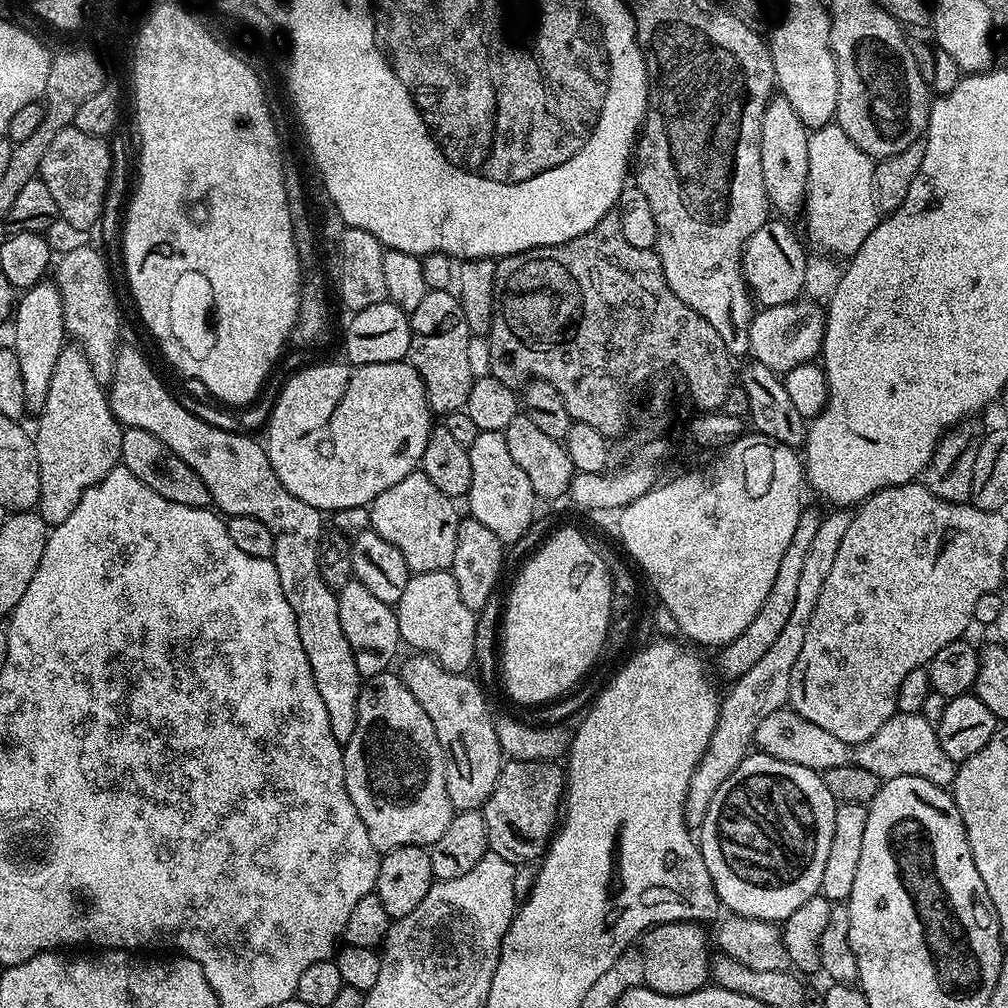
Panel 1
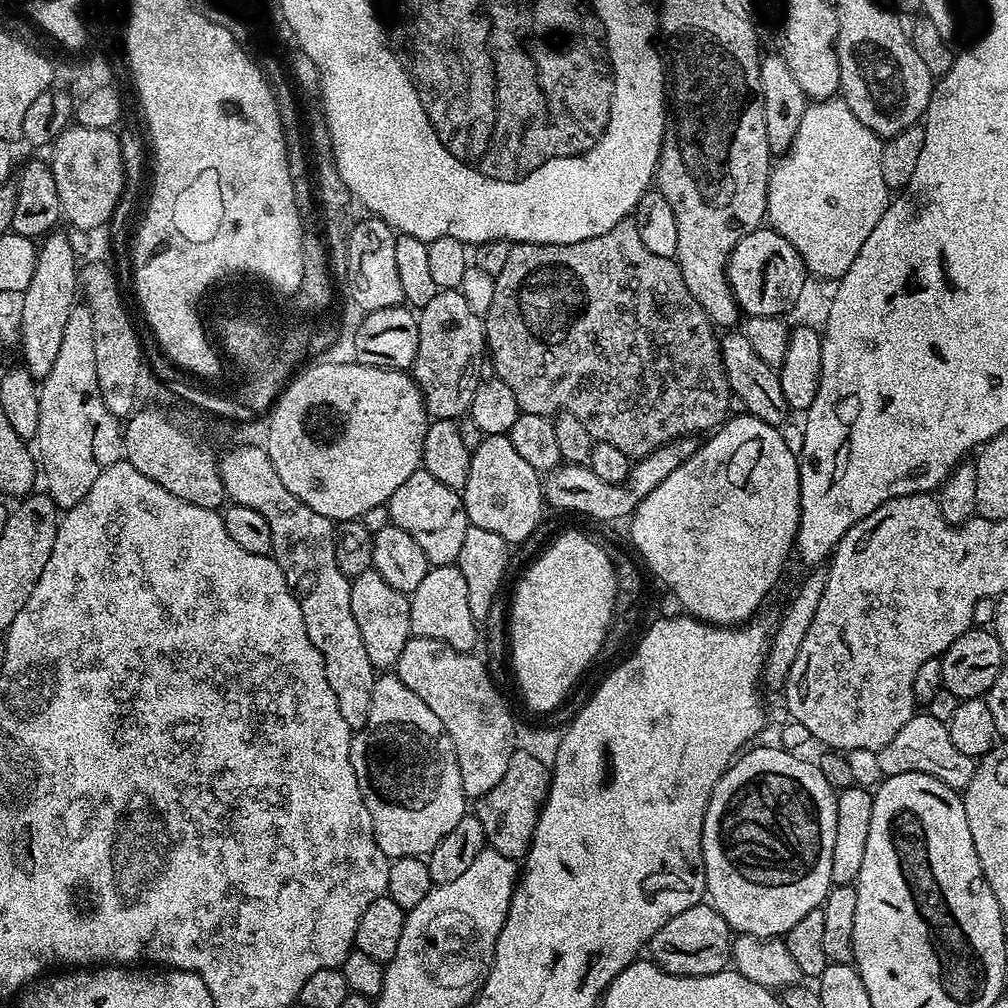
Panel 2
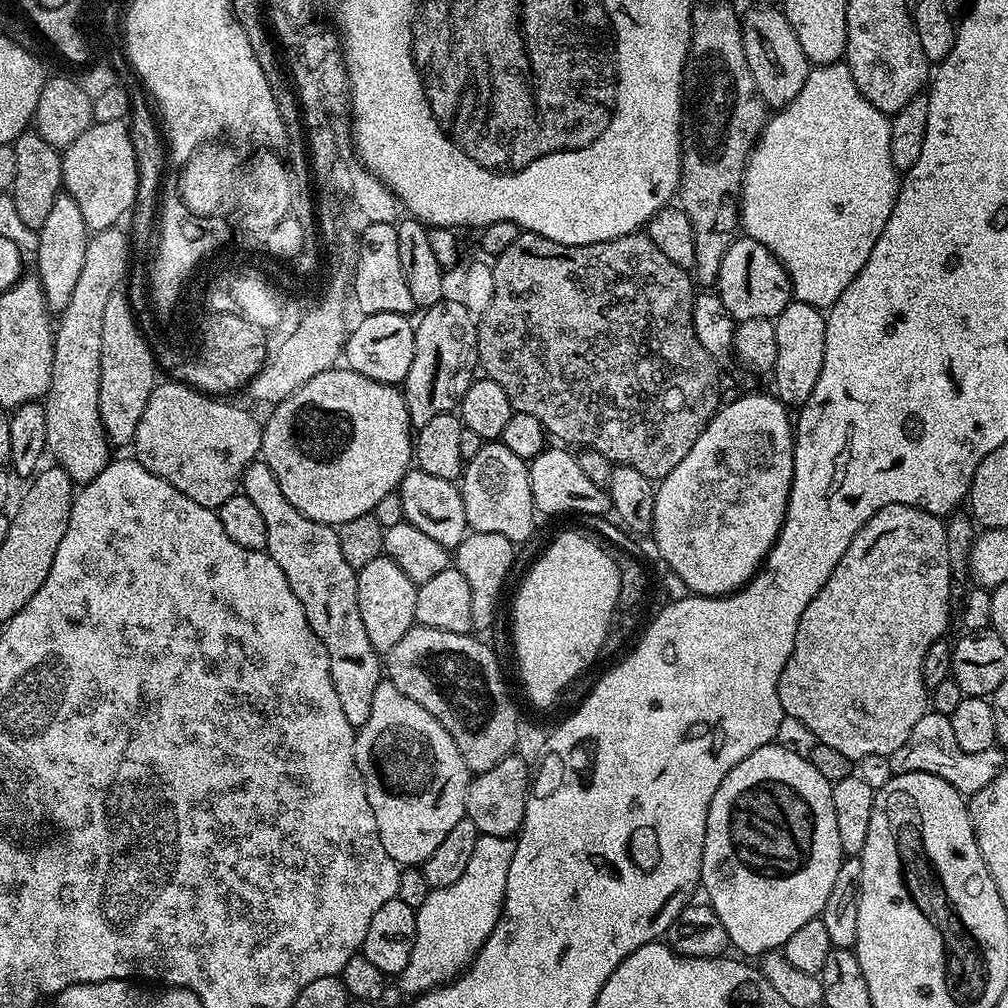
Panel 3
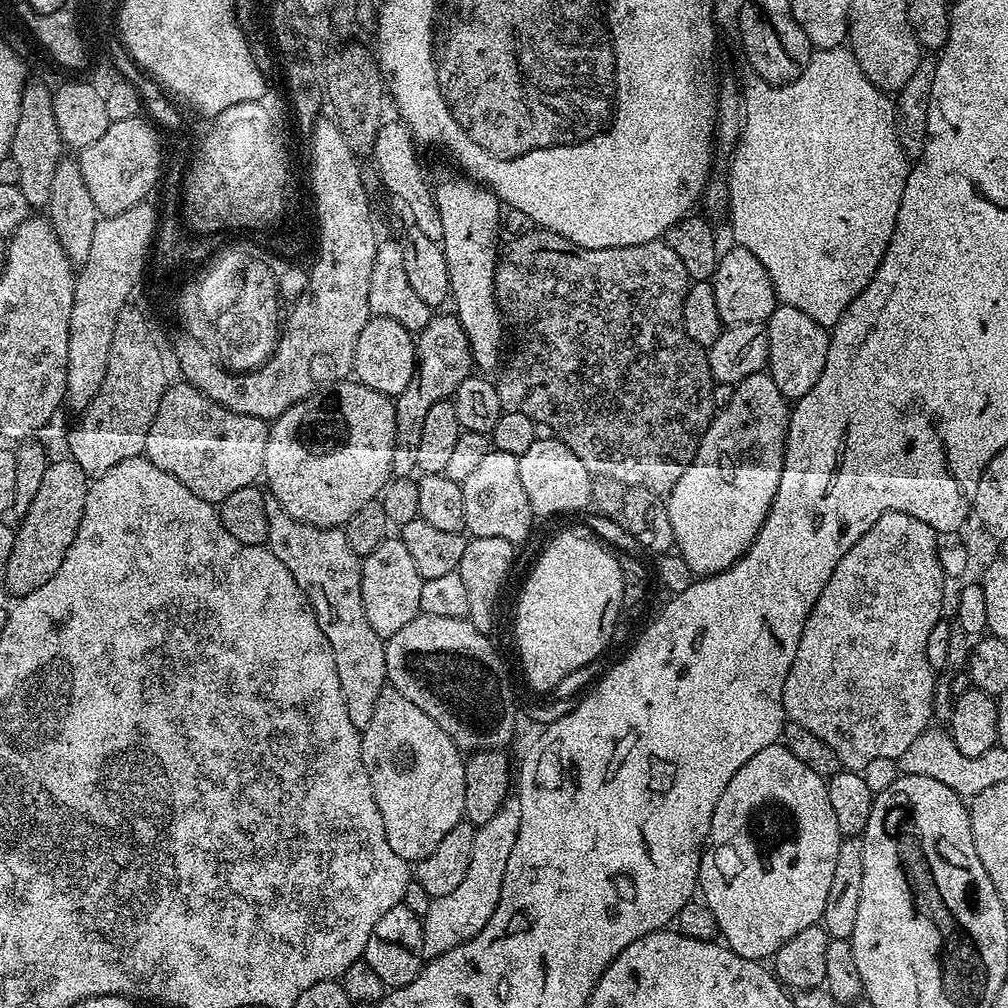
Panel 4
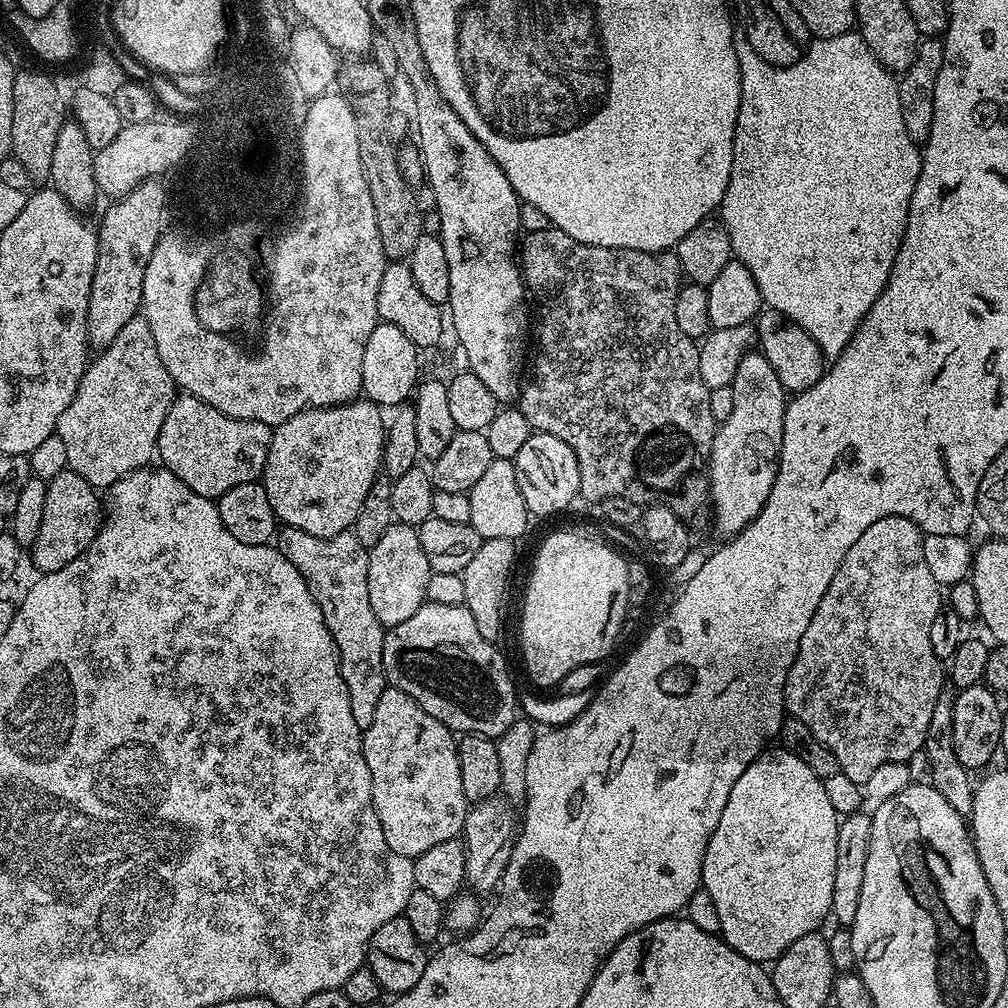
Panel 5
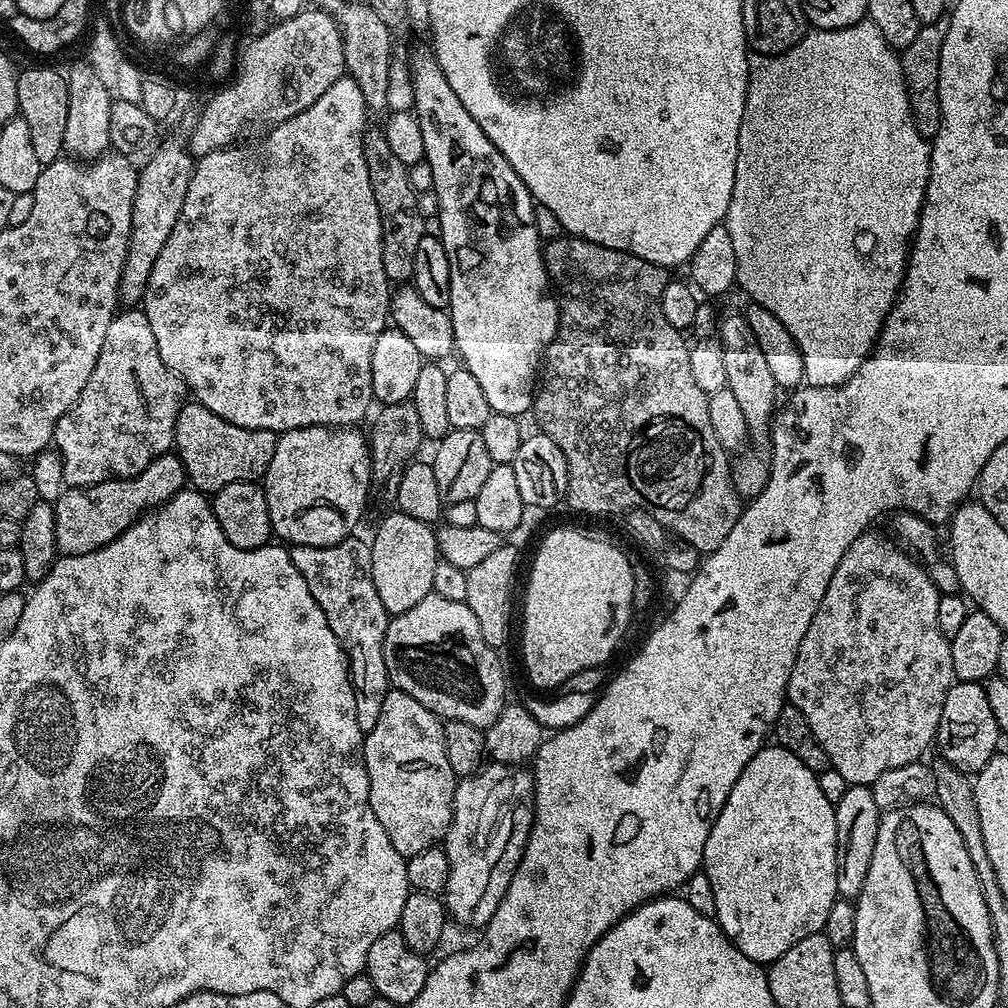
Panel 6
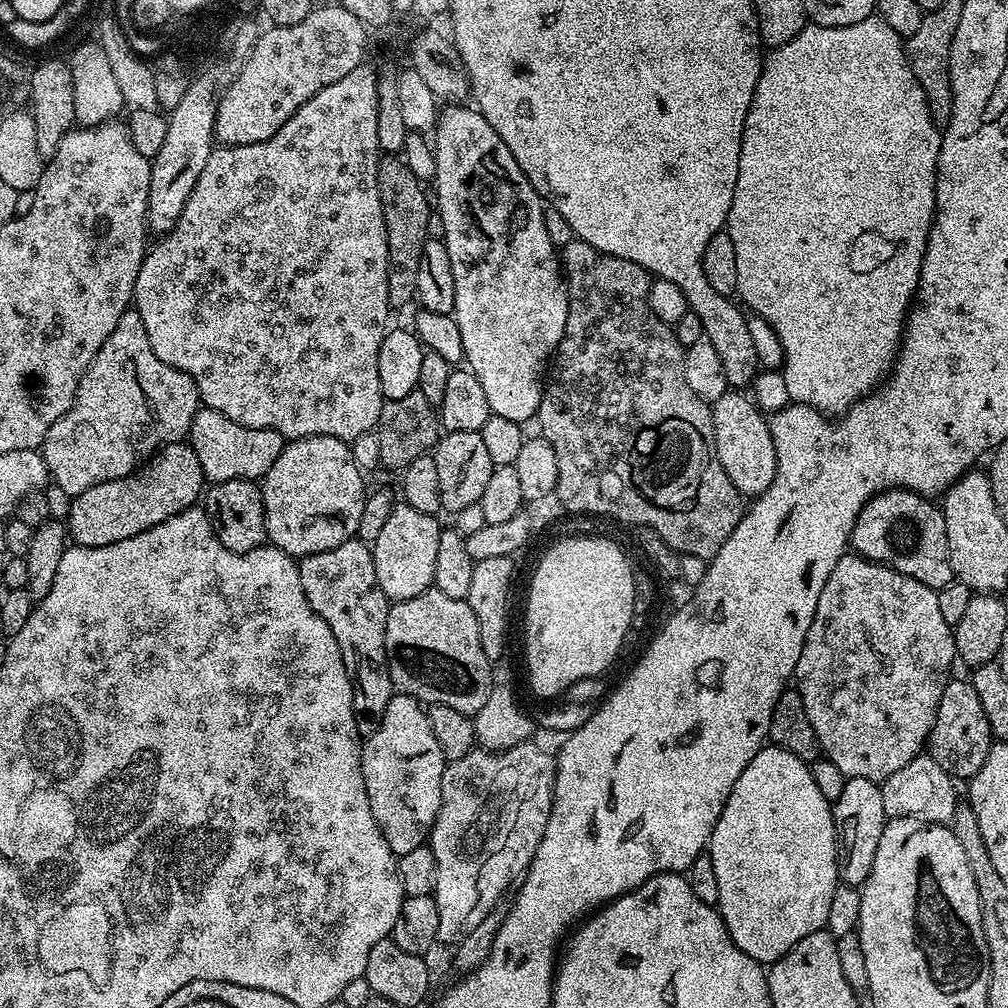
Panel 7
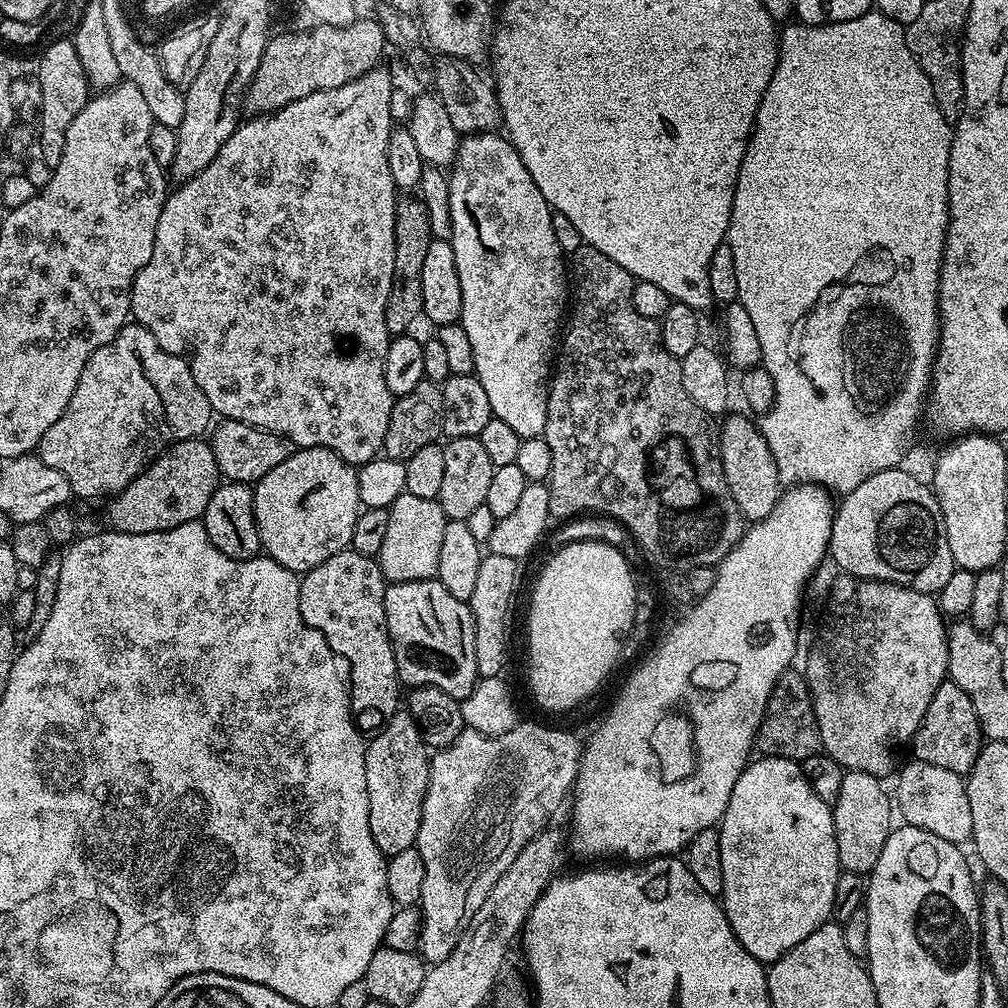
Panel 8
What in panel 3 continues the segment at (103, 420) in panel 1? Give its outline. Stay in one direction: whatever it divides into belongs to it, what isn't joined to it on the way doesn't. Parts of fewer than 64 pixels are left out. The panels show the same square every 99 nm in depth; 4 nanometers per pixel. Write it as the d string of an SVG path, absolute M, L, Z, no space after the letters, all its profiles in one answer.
M113 226L95 233L86 246L86 262L82 262L82 274L74 285L74 294L66 302L64 311L59 313L54 335L54 362L48 395L44 397L46 430L48 431L48 452L56 455L55 463L70 474L73 482L87 482L95 478L110 459L110 441L100 421L98 394L100 393L100 363L102 362L102 317L106 302L112 292L125 283L130 267L129 233L123 227Z

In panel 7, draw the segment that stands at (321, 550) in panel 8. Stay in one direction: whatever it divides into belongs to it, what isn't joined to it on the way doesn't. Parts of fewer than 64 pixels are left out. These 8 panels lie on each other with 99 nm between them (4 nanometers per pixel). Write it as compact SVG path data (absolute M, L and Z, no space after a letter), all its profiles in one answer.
M307 436L285 443L278 462L262 478L271 547L281 548L287 556L303 558L334 550L334 546L342 546L342 542L356 536L366 487L356 456L348 448L349 441L329 436Z

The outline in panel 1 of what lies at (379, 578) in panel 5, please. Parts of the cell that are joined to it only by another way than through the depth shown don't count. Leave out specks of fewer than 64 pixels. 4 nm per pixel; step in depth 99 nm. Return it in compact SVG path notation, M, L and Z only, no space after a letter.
M351 578L337 592L338 620L342 622L342 630L346 633L346 642L350 642L350 650L354 654L354 662L358 666L361 677L371 678L389 671L393 666L392 659L396 651L402 648L396 609L391 604L382 602L371 590L366 590L362 582Z

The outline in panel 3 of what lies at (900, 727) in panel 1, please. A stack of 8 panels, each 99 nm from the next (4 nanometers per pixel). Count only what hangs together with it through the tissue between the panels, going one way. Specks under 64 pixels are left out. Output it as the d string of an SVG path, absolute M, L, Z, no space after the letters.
M929 710L924 713L918 726L914 726L914 730L910 730L910 738L906 738L906 742L902 746L898 746L898 750L892 752L888 761L893 773L934 774L938 778L950 782L950 786L954 786L954 790L958 790L961 796L971 798L975 792L990 786L990 782L994 782L996 775L1006 766L1004 756L1006 756L1005 749L999 746L977 752L962 750L962 746L958 746L958 742L954 739L954 726L951 719Z

